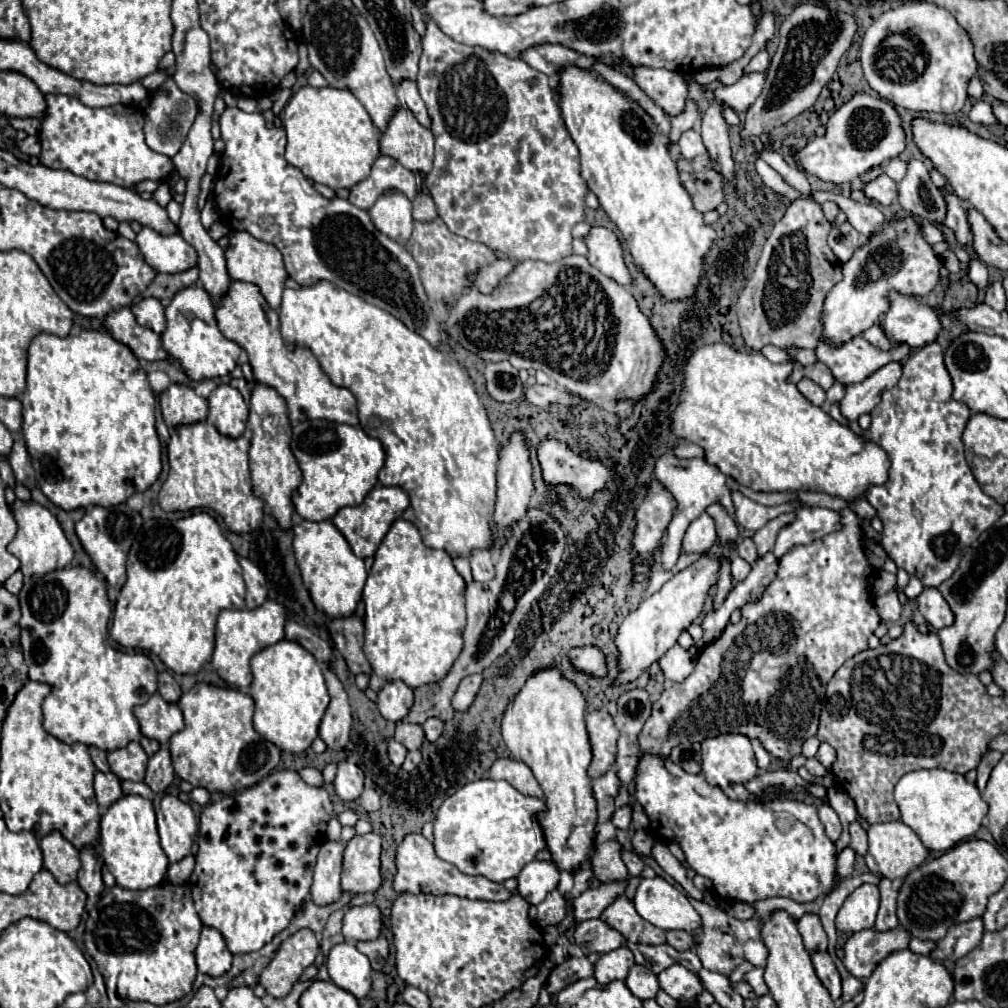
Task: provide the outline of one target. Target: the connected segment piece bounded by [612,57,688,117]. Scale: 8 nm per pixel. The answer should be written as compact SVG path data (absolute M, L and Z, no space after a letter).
M612 57L614 67L626 77L634 79L636 85L654 99L670 117L680 115L684 111L684 103L688 97L688 85L682 81L683 72L668 69L652 69L652 67L636 67L626 59Z

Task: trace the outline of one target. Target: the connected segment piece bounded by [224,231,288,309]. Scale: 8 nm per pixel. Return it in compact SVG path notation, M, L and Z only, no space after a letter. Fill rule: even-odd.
M230 231L226 237L230 241L230 245L224 253L228 259L228 275L232 275L232 279L236 279L236 281L256 283L260 287L262 295L266 297L266 301L270 303L270 307L278 309L282 291L284 291L284 281L288 277L280 251L276 247L272 247L270 243L264 243L252 235L248 235L248 231Z

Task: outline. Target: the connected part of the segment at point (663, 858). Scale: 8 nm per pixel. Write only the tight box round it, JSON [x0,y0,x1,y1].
[652,843,702,899]

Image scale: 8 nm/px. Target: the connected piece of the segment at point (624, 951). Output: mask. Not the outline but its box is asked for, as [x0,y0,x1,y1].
[594,947,634,985]

